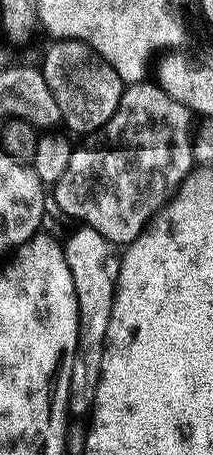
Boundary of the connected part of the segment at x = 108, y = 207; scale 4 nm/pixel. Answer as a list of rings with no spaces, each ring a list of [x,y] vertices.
[[[139,82],[126,86],[123,90],[123,96],[120,98],[115,113],[108,118],[107,122],[100,129],[100,137],[102,136],[102,149],[98,152],[98,185],[95,186],[94,192],[58,192],[53,193],[52,200],[58,203],[58,208],[66,216],[71,216],[74,220],[79,220],[79,225],[96,230],[100,234],[104,234],[104,238],[108,238],[116,246],[125,246],[131,244],[137,236],[150,225],[150,220],[160,211],[160,209],[168,203],[178,193],[178,188],[190,177],[190,173],[194,171],[196,165],[194,163],[194,137],[192,135],[192,124],[190,128],[190,119],[192,113],[187,104],[182,104],[176,98],[172,98],[172,94],[165,92],[157,83]]]

